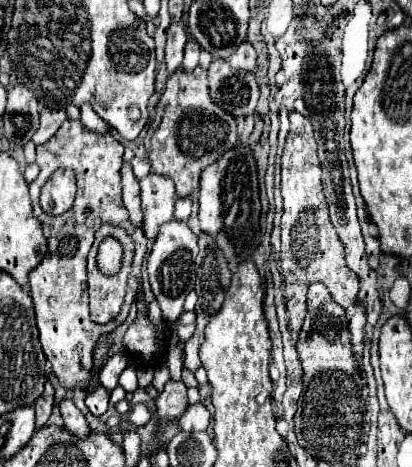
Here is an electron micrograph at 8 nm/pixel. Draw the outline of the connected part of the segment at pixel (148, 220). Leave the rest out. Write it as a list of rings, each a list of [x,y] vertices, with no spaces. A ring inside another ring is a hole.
[[[148,173],[144,179],[140,179],[140,199],[142,199],[142,229],[144,235],[154,241],[156,233],[162,223],[170,221],[174,217],[174,181],[168,175]]]

